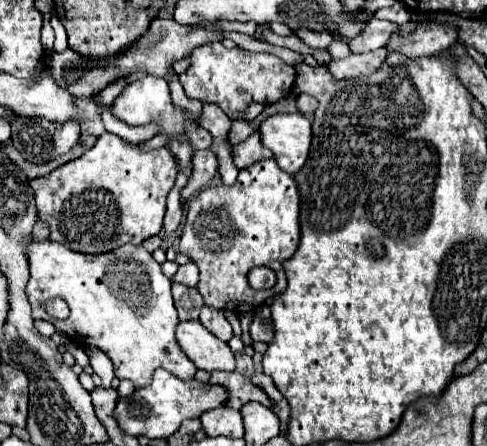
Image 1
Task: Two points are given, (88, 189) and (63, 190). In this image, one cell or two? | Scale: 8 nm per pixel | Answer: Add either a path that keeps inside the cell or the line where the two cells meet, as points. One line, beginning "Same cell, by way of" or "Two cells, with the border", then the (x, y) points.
Same cell, by way of (78, 184), (68, 188)

